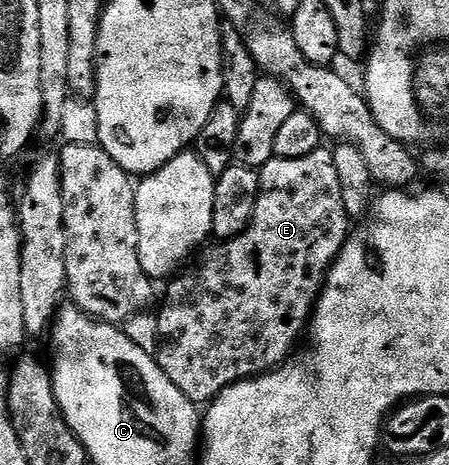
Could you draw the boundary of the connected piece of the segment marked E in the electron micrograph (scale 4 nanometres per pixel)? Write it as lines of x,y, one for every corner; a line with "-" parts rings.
319,147
303,158
271,159
259,170
259,175
261,197
257,200
255,214
251,218
247,230
235,237
234,240
214,243
214,248
206,247
200,253
202,256
197,268
186,267
180,275
170,279
167,284
169,289
165,292
165,305
162,306
161,312
156,313
160,340
160,347
155,353
156,362
163,370
163,374
167,374
167,378
171,378
171,382
175,382
175,386
179,386
179,390
183,390
183,394
187,394
187,398
198,406
208,405
223,389
230,388
232,384
247,380
251,376
262,376
265,372
273,371
274,368
290,359
291,353
298,347
297,339
303,336
307,328
307,321
313,315
317,297
320,296
325,277
329,274
329,267
341,253
341,247
345,245
345,241
351,236
351,232
349,232
351,218
341,201
339,174
335,170
333,153
328,147

